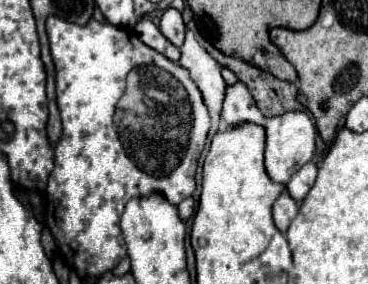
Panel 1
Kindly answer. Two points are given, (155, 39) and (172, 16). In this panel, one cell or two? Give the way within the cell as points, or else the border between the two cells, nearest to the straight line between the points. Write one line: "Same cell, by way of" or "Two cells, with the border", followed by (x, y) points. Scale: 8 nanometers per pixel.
Two cells, with the border (158, 24), (160, 32), (162, 32), (162, 34), (164, 34), (164, 36), (170, 42), (172, 42), (172, 44), (174, 44), (174, 46), (180, 47)

